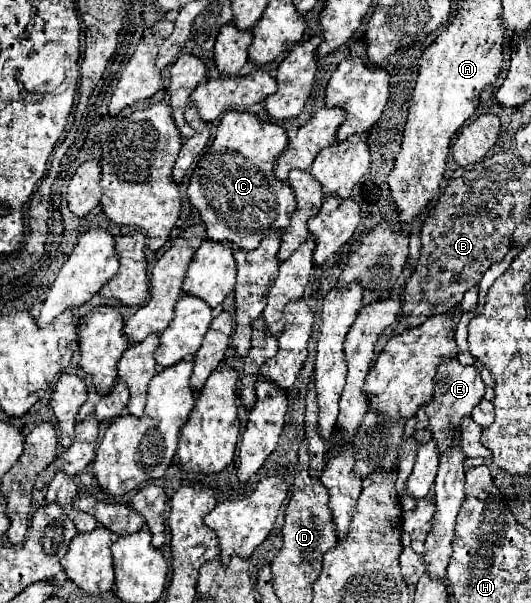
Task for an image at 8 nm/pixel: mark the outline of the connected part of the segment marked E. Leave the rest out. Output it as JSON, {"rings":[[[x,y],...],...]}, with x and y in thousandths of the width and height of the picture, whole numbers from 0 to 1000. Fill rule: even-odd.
{"rings":[[[861,595],[834,599],[823,609],[823,635],[819,635],[819,652],[815,662],[800,672],[800,685],[808,692],[808,715],[812,728],[823,738],[823,751],[834,755],[838,748],[849,748],[857,738],[864,738],[864,705],[872,692],[887,688],[891,675],[910,662],[913,652],[913,635],[895,615],[895,609],[872,609]]]}

